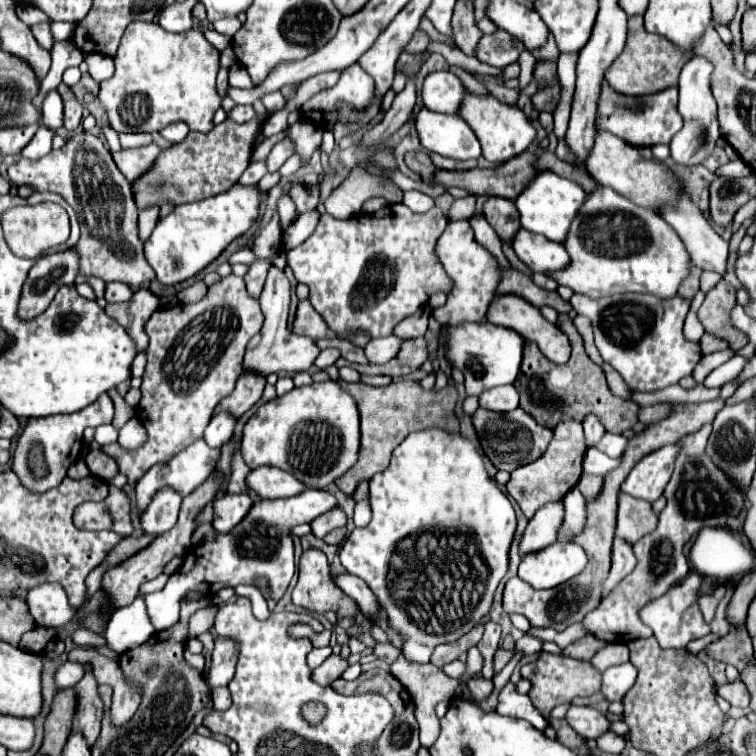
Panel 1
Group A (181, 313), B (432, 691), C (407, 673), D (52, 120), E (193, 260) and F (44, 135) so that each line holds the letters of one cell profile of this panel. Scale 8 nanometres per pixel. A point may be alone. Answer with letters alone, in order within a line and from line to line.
A
B C
D
E
F

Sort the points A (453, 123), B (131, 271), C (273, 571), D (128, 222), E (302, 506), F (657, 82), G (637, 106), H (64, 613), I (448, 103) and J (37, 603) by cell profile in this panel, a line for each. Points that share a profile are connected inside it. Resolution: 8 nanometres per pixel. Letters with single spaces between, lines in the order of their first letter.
A
B D
C E
F
G
H J
I

